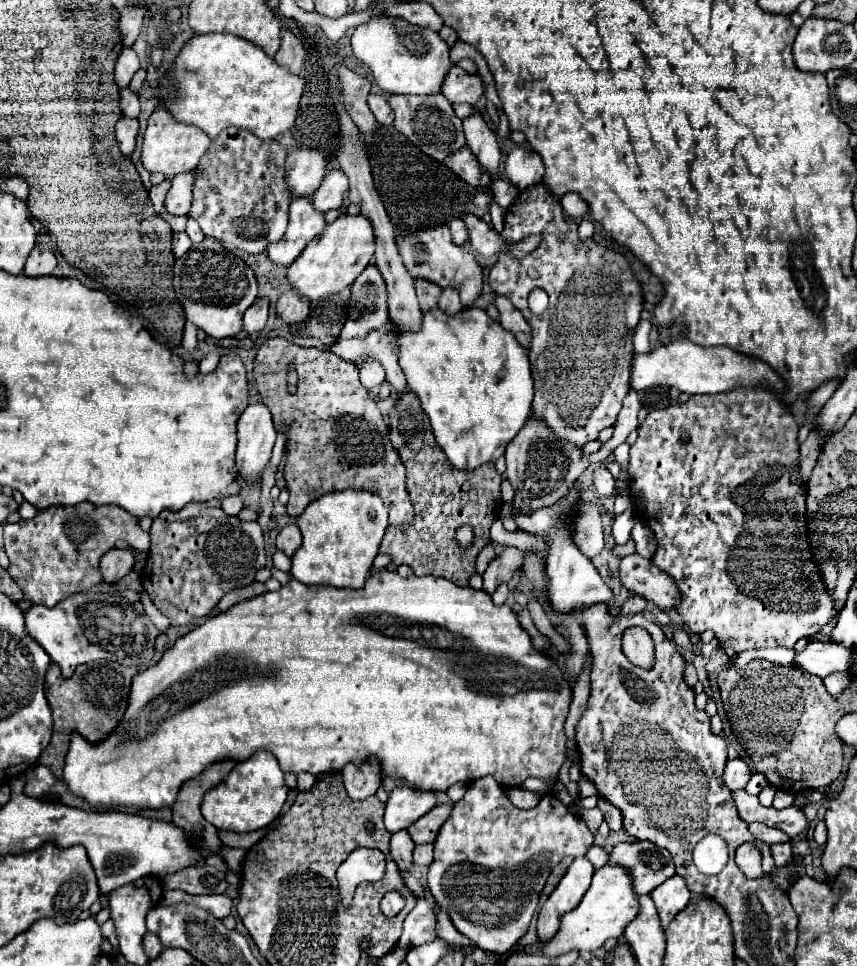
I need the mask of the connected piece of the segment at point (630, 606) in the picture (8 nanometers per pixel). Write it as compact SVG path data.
M632 595L624 605L622 605L622 611L624 613L640 613L648 607L648 601L644 601L644 597L636 597Z

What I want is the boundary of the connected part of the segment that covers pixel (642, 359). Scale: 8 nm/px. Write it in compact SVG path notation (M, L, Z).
M684 337L668 345L654 347L648 353L634 353L630 373L630 389L634 391L644 391L652 387L676 387L678 391L684 391L688 395L722 393L738 385L754 385L754 381L762 381L764 385L770 385L774 389L782 385L782 379L776 377L776 373L772 373L772 369L764 361L744 357L728 347L700 347Z

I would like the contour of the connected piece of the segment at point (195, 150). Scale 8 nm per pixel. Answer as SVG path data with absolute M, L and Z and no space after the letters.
M160 105L148 119L148 129L144 133L140 161L148 173L160 173L164 177L174 177L178 173L196 169L202 155L208 151L210 143L212 143L212 139L202 129L174 121L172 115Z

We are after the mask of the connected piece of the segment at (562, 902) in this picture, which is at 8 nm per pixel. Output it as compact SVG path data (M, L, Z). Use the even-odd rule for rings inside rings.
M574 859L568 867L566 875L560 879L554 893L546 899L538 913L538 937L548 939L558 929L558 917L562 913L568 913L572 907L580 903L584 893L590 887L592 879L592 863L588 859Z

